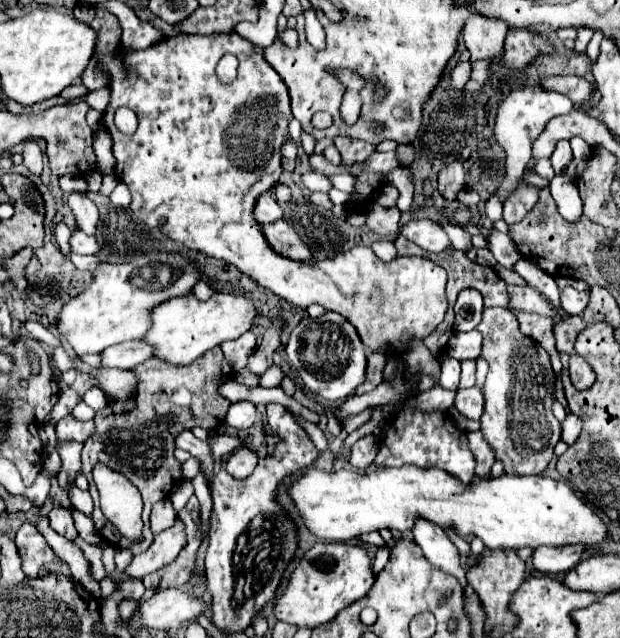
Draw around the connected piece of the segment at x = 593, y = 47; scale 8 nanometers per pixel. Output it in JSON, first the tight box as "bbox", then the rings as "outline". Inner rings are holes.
{"bbox":[586,33,604,63],"outline":[[[594,33],[592,41],[588,43],[588,51],[586,51],[586,55],[588,55],[590,63],[596,63],[598,55],[600,55],[600,41],[602,41],[602,37],[604,37],[602,33]]]}

